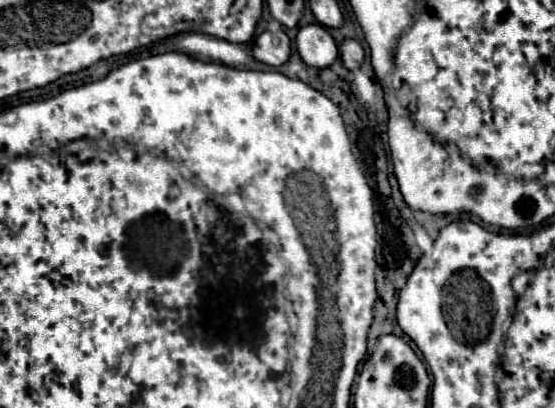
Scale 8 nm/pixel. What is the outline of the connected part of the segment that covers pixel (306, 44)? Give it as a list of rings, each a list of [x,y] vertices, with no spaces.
[[[308,24],[298,30],[296,50],[300,58],[314,68],[326,68],[338,58],[338,46],[334,38],[320,24]]]

